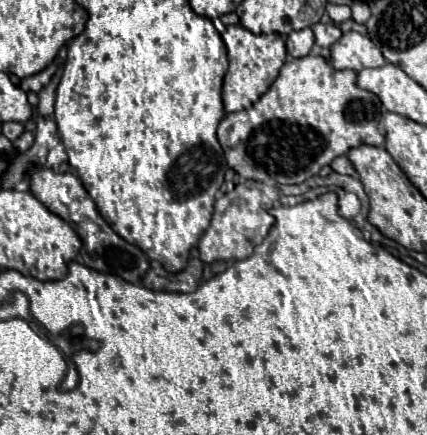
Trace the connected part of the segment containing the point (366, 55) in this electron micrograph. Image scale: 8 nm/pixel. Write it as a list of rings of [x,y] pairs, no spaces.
[[[356,31],[344,33],[342,39],[338,39],[332,45],[332,67],[334,69],[352,69],[358,73],[366,67],[380,67],[384,63],[386,63],[384,55],[370,41],[370,37],[360,35]]]

